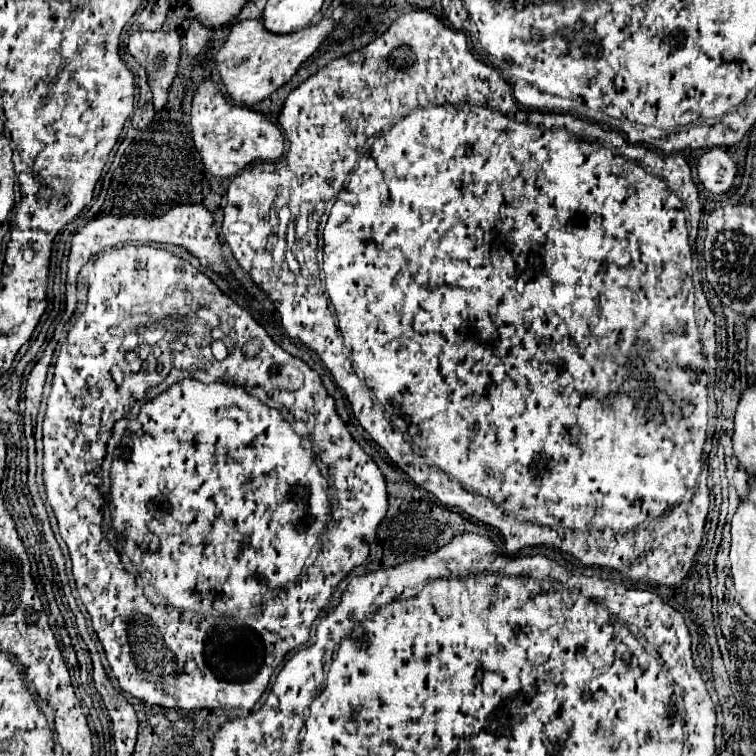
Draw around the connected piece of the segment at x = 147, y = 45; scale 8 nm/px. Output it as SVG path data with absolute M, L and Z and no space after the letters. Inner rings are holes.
M176 30L134 32L128 42L128 52L148 74L148 84L154 94L154 110L164 110L168 92L178 74L180 36Z

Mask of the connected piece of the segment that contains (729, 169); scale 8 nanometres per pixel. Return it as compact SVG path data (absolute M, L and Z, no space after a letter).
M710 148L698 160L698 178L712 194L726 194L736 180L736 164L722 148Z

